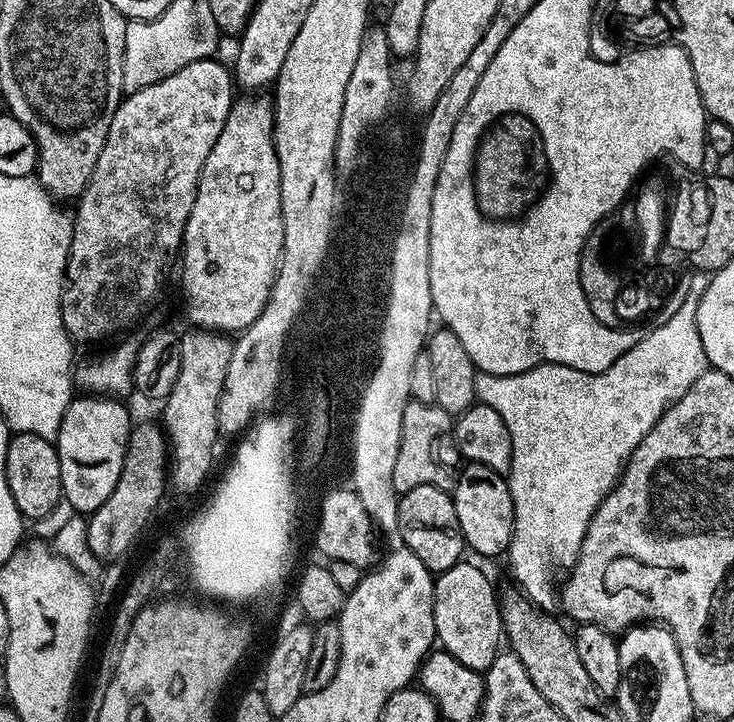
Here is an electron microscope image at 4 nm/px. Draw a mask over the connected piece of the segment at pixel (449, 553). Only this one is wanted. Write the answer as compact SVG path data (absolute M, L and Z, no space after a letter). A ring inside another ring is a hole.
M414 486L414 490L403 493L400 496L400 505L398 506L398 536L404 541L415 556L428 568L433 574L439 574L450 570L450 566L461 563L463 552L466 552L464 535L458 522L456 513L455 499L449 493L443 492L438 486Z

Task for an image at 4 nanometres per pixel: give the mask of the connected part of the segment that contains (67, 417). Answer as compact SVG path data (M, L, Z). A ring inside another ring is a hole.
M80 394L68 405L66 414L62 418L54 443L60 467L62 500L65 505L68 503L76 511L73 513L97 512L102 506L102 502L106 502L106 498L110 498L110 494L114 494L114 486L118 486L118 478L122 474L122 462L128 445L128 435L132 433L134 427L134 420L128 417L127 410L120 403L119 399L110 396Z

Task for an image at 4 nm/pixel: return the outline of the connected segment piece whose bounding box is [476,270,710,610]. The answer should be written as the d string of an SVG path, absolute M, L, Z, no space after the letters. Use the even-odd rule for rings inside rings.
M699 270L693 271L691 274L693 276L687 277L686 302L682 302L678 314L664 316L661 319L661 324L653 332L651 330L645 331L644 337L637 340L634 346L630 346L630 350L626 350L626 354L622 354L622 358L618 358L618 362L614 362L614 366L610 366L605 372L583 372L561 364L539 364L538 367L526 370L522 374L510 374L509 376L492 376L489 372L477 371L477 401L490 406L490 410L498 410L502 422L506 422L506 430L510 430L512 465L506 473L506 479L514 502L514 526L512 527L512 541L506 553L506 561L508 560L508 568L512 571L513 578L516 579L513 580L515 587L519 588L533 604L537 604L540 608L552 610L555 609L555 604L557 607L558 581L561 579L562 573L575 566L577 558L580 557L580 547L586 538L586 530L590 526L593 514L598 510L601 502L612 493L624 472L624 465L632 457L634 450L642 442L642 438L646 438L646 434L650 434L650 430L656 425L658 418L662 418L662 414L672 403L678 398L682 398L682 394L686 394L686 390L690 390L690 386L694 386L694 382L698 382L698 378L703 372L709 371L710 365L706 358L706 350L702 350L702 338L698 338L698 302L708 288L709 277Z

